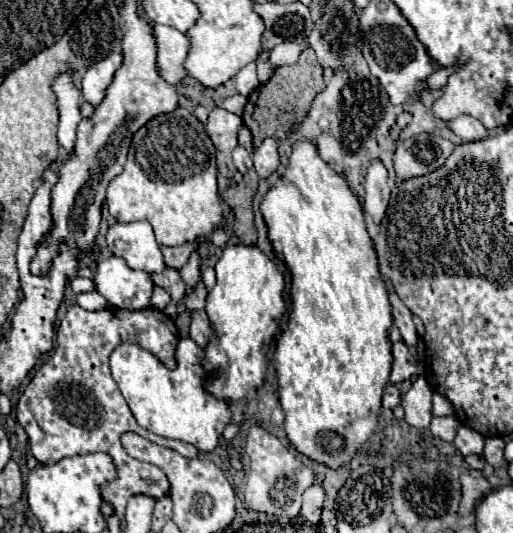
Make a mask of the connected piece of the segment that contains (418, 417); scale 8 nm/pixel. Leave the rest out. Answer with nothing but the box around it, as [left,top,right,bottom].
[402,375,432,427]

